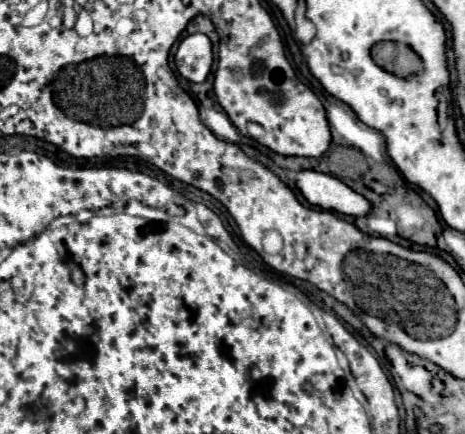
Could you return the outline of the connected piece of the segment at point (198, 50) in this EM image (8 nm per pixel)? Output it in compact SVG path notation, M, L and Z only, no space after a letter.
M193 33L187 35L175 53L175 67L181 77L193 83L205 81L213 63L213 47L207 35Z

